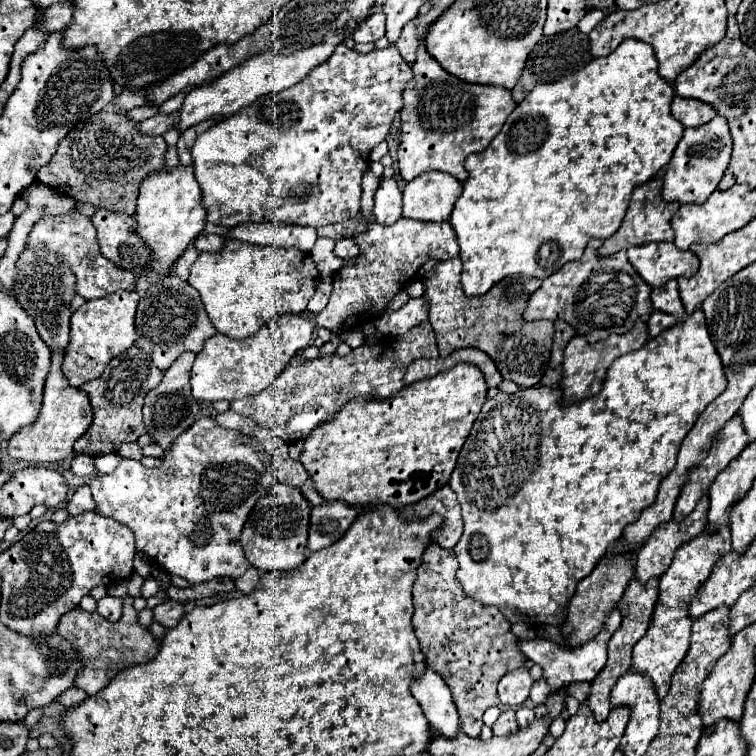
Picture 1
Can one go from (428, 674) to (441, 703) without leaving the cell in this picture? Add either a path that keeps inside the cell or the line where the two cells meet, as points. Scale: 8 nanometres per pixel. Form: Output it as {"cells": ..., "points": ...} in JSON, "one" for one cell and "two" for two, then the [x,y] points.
{"cells":"one","points":[[433,689]]}

